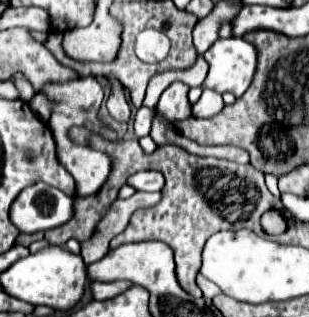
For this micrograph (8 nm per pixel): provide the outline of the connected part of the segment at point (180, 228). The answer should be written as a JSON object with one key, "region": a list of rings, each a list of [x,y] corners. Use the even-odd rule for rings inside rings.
{"region":[[[84,128],[70,130],[70,134],[76,142],[80,144],[88,142],[88,146],[96,150],[108,150],[108,154],[116,158],[112,178],[108,178],[100,194],[94,194],[92,198],[76,196],[76,218],[72,218],[72,222],[66,222],[64,226],[56,230],[20,234],[16,242],[22,246],[30,246],[34,240],[48,240],[54,246],[62,246],[70,238],[76,238],[78,242],[90,240],[98,222],[110,210],[112,202],[116,200],[126,180],[140,170],[160,170],[166,178],[166,184],[162,190],[162,202],[160,206],[156,206],[156,210],[152,208],[148,212],[156,212],[156,234],[162,234],[162,238],[158,236],[158,240],[166,242],[174,250],[176,276],[180,286],[194,298],[200,298],[201,290],[196,286],[196,274],[198,274],[198,268],[202,266],[202,248],[206,244],[206,238],[220,230],[240,230],[240,228],[248,228],[260,234],[262,238],[266,238],[266,232],[260,226],[260,216],[266,210],[280,210],[280,200],[268,192],[264,180],[258,180],[256,174],[248,166],[240,166],[230,160],[194,156],[178,146],[162,146],[154,154],[144,154],[137,139],[118,140],[116,146],[112,146],[110,142],[104,142],[96,134],[88,134],[88,130]]]}

